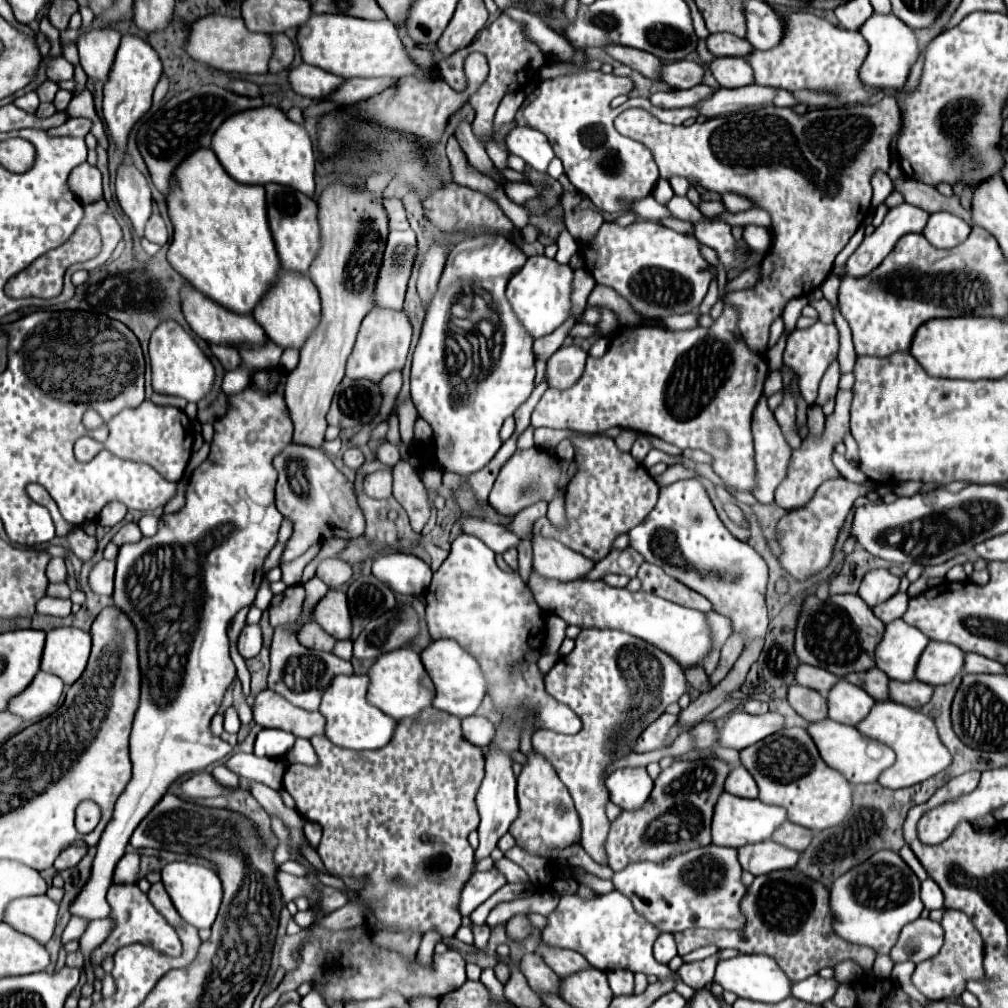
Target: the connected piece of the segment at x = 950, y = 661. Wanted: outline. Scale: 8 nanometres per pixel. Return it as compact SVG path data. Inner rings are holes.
M931 641L929 649L925 649L925 657L921 657L921 665L917 667L917 679L929 685L947 685L951 683L965 667L965 653L957 645Z

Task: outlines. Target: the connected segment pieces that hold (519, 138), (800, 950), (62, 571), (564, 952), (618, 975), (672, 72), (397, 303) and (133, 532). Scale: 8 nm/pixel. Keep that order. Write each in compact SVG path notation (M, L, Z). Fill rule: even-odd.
M515 127L507 135L507 147L509 153L521 157L529 167L541 173L545 173L549 163L555 159L555 153L547 137L531 127Z
M783 869L755 877L743 897L743 913L747 917L743 933L709 929L689 929L685 933L675 933L679 955L687 955L705 945L717 945L719 949L737 949L739 953L765 953L769 957L775 957L787 977L795 983L815 975L823 967L833 967L837 965L837 961L843 959L853 959L863 969L873 967L875 949L849 943L833 931L829 889L821 881L813 881L797 869Z
M53 557L53 561L47 567L47 579L51 583L57 583L57 581L65 581L65 575L67 575L65 559L63 557Z
M541 937L537 939L535 953L539 953L539 955L543 957L543 961L545 961L559 977L565 977L565 975L569 975L569 973L577 973L577 971L589 967L587 961L585 961L585 957L581 957L579 953L569 951L569 949L559 949L559 947L545 945Z
M609 971L609 985L613 995L631 995L633 993L633 973L629 971Z
M677 61L665 63L665 83L673 89L691 89L693 85L701 85L705 75L705 67L695 61Z
M391 231L387 239L387 251L383 257L381 277L377 281L377 305L389 305L389 309L403 309L403 297L407 279L411 273L415 255L415 233Z
M127 523L127 525L123 525L117 533L115 533L115 537L113 537L113 543L115 545L125 545L125 543L137 543L137 541L141 541L141 531L139 531L139 527L137 527L137 523Z

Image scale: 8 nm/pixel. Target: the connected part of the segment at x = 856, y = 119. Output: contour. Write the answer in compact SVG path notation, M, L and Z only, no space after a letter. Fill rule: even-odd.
M889 95L877 105L813 109L803 115L795 113L793 107L765 105L755 111L693 123L691 127L673 127L657 121L648 111L631 108L615 119L615 127L621 135L631 137L651 149L661 179L679 175L685 177L693 187L699 183L707 191L739 193L755 207L769 213L769 231L773 231L773 243L761 261L761 281L753 289L735 291L725 297L725 301L731 301L733 305L737 303L737 309L741 309L739 325L745 341L749 341L751 349L757 349L757 353L765 353L769 327L783 313L787 301L821 287L833 269L835 257L865 219L871 205L871 177L877 171L889 171L889 143L901 129L901 113L895 97Z

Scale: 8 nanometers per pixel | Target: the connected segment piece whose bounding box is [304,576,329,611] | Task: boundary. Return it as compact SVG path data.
M317 576L304 585L306 599L304 603L305 611L311 610L315 604L328 592L328 586Z

